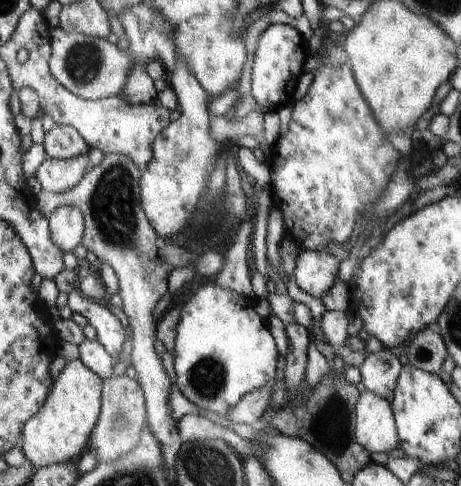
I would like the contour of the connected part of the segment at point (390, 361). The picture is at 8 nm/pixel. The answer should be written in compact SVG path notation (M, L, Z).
M390 349L370 353L359 368L361 382L368 391L386 399L395 389L403 365L403 358L396 357Z

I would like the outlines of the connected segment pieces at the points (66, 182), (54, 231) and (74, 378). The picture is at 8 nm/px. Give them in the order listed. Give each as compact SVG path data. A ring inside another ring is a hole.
M88 154L70 160L45 157L35 172L41 188L53 193L63 193L75 187L86 173Z
M58 207L48 219L52 242L64 254L82 242L85 224L78 207Z
M79 358L69 360L53 379L44 404L26 421L21 432L21 450L36 469L68 463L80 452L86 451L88 437L100 414L102 387L103 378L92 372Z

